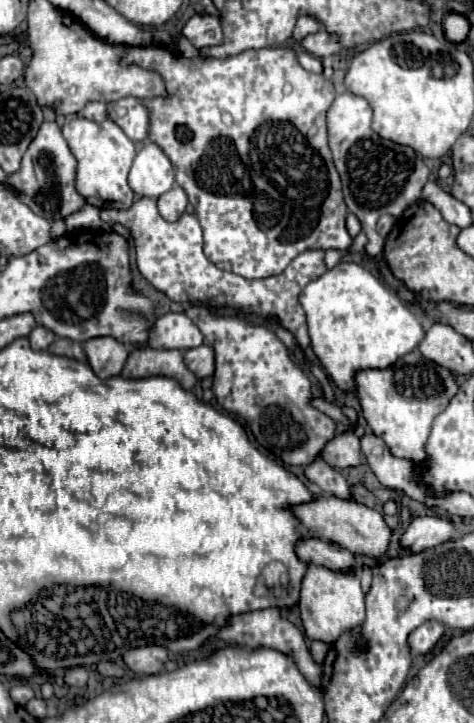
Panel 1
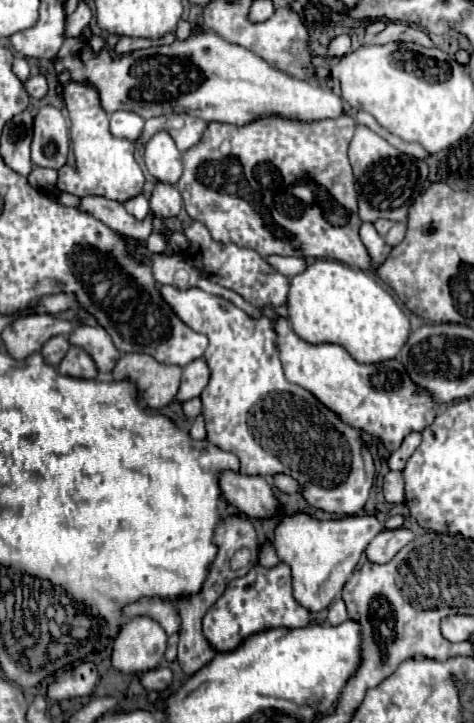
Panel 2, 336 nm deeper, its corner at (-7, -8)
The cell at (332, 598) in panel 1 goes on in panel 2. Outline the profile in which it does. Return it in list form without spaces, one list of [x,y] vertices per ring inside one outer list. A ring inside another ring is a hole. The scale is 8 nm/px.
[[[306,514],[282,516],[276,528],[274,548],[282,562],[292,568],[294,598],[310,612],[326,610],[342,592],[368,542],[380,532],[374,516],[346,516],[340,520],[316,520]]]

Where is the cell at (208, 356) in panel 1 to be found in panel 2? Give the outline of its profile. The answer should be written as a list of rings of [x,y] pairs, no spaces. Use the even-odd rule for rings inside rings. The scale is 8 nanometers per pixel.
[[[198,358],[198,360],[190,362],[188,366],[184,366],[182,384],[180,384],[176,398],[180,402],[192,400],[192,398],[202,394],[202,390],[208,386],[208,382],[210,382],[210,368],[208,368],[204,358]]]

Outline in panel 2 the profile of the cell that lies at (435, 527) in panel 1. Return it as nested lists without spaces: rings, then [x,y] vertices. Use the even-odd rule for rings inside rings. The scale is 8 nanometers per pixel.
[[[408,528],[382,530],[366,548],[368,560],[376,564],[388,564],[398,554],[398,550],[402,550],[412,540],[414,540],[414,532]]]

